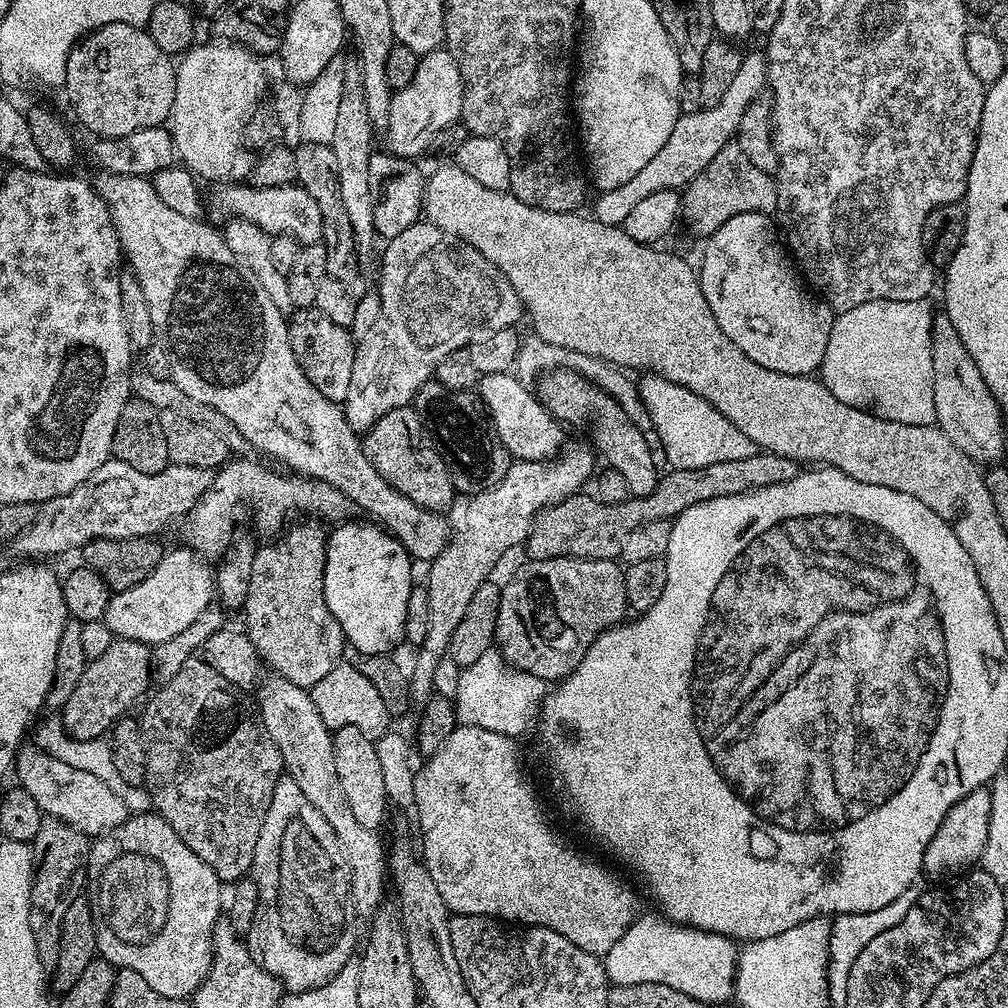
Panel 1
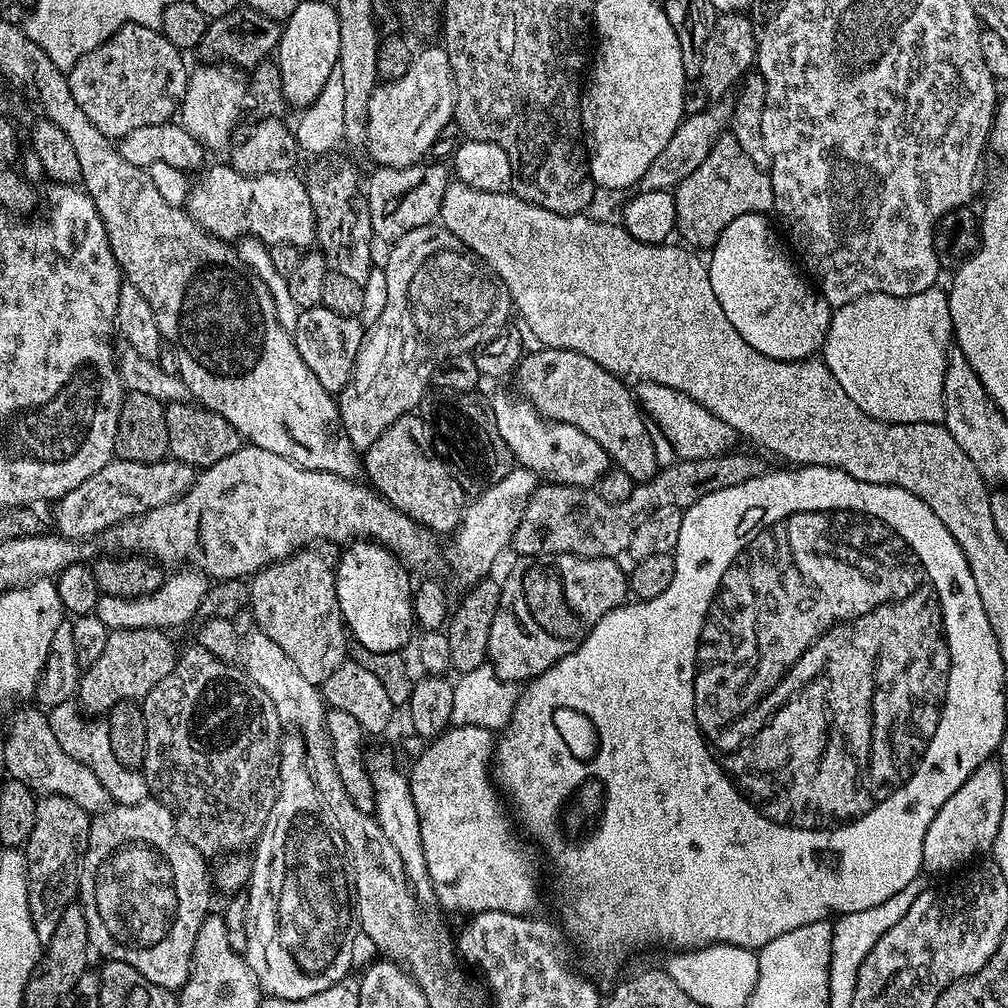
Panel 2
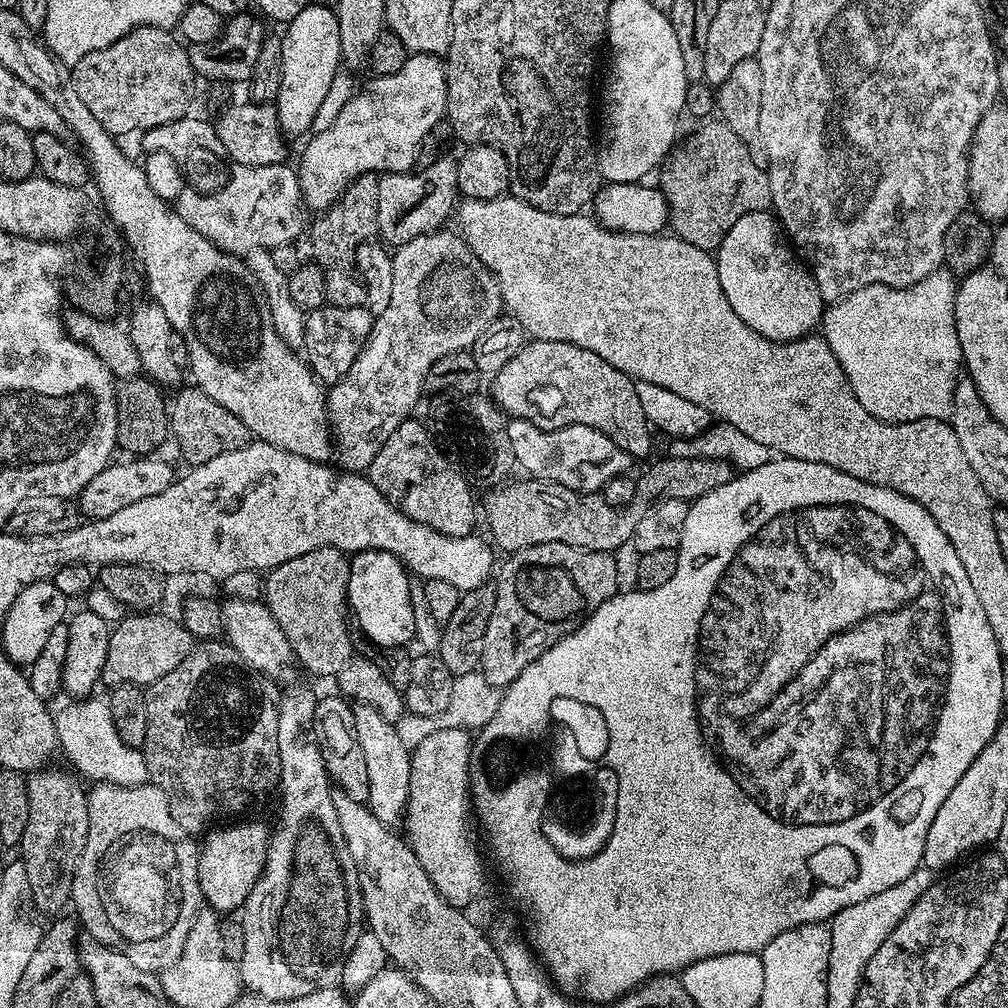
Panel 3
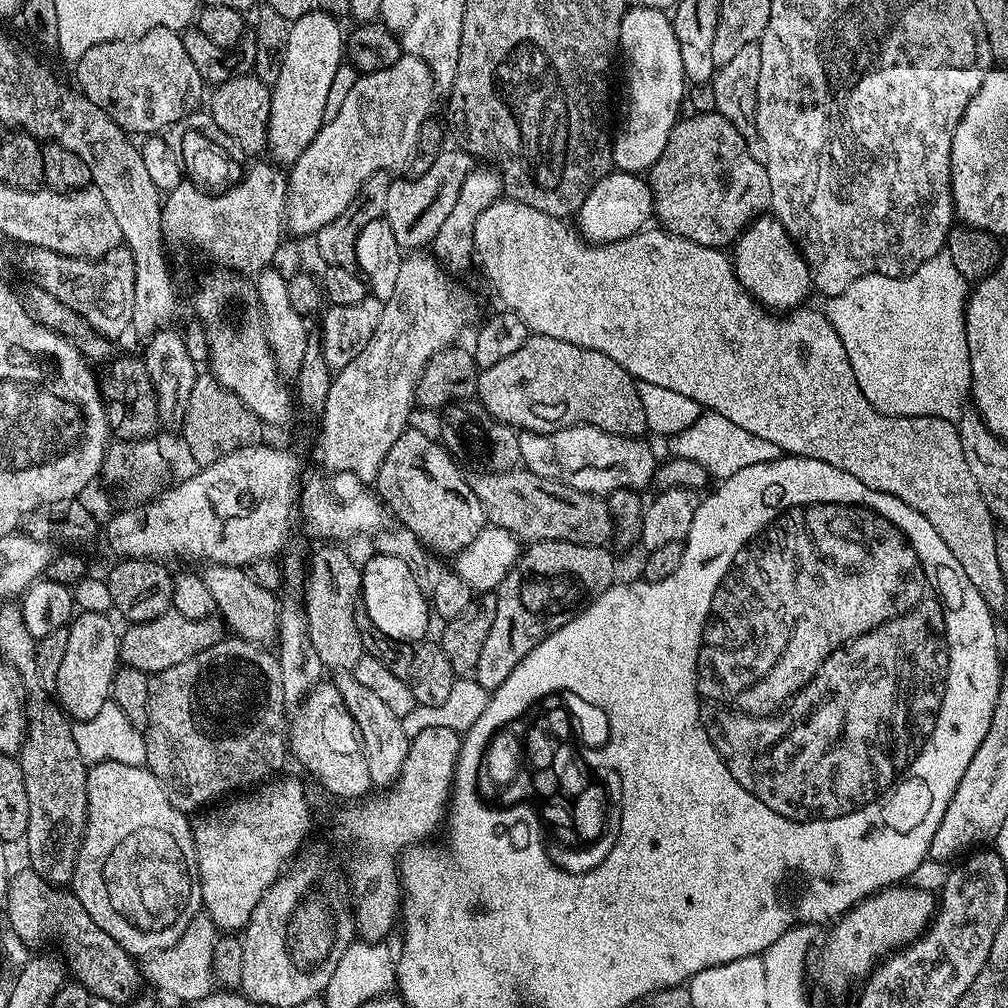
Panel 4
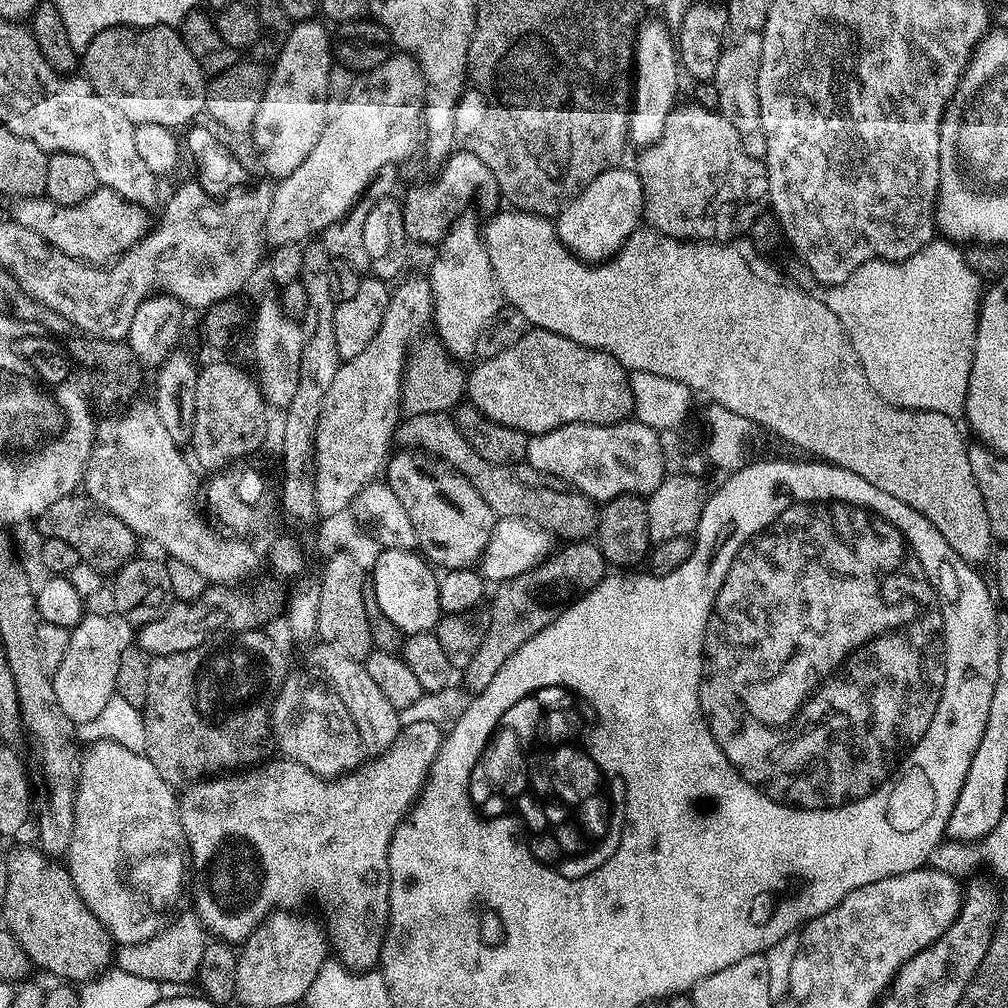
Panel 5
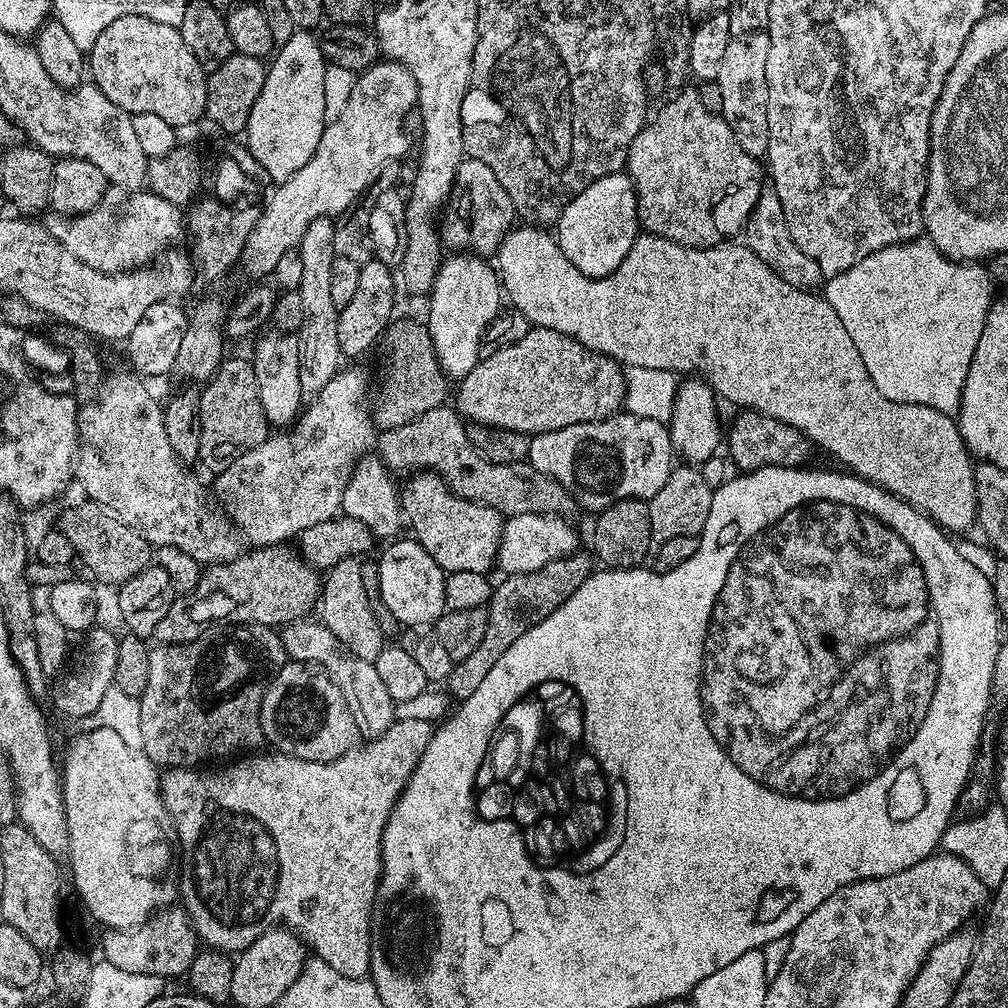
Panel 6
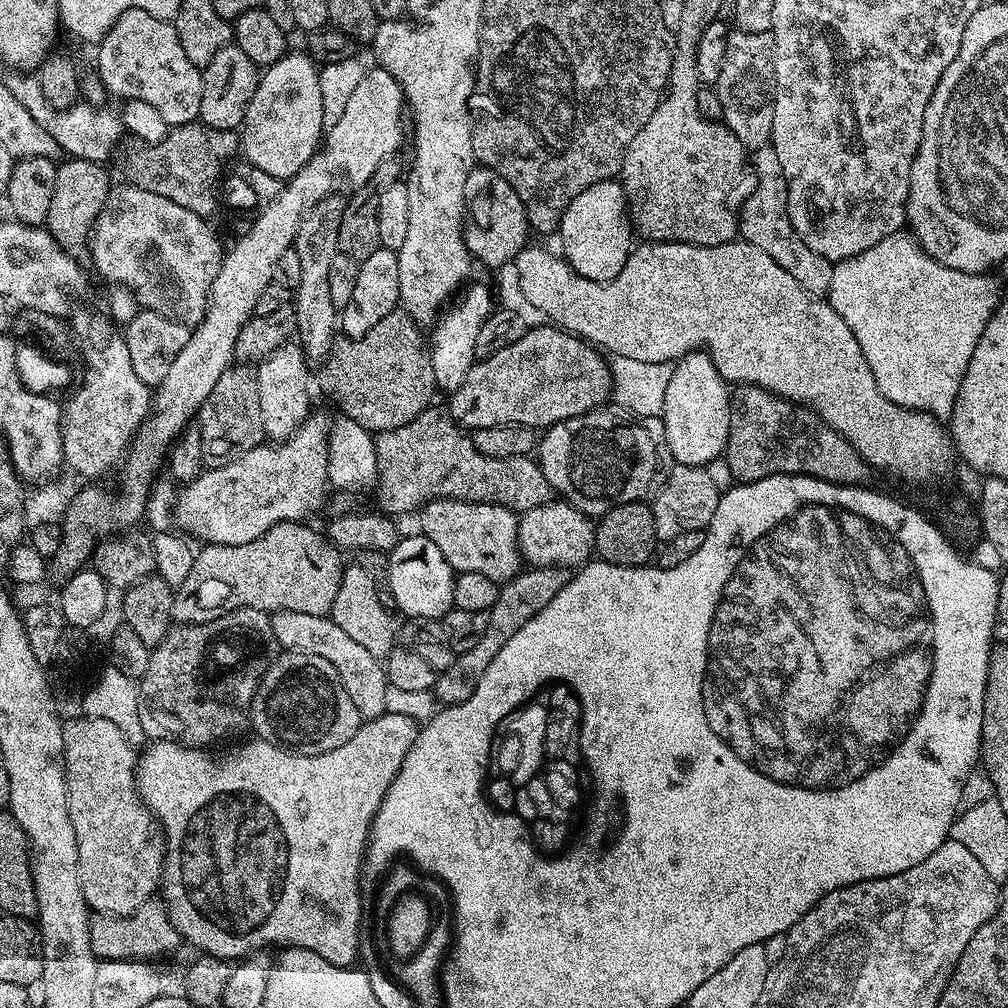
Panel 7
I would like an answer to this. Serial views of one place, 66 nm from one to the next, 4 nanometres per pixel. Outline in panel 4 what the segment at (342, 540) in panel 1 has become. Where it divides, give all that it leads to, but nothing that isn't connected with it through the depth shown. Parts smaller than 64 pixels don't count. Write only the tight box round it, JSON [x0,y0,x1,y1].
[360,554,430,642]

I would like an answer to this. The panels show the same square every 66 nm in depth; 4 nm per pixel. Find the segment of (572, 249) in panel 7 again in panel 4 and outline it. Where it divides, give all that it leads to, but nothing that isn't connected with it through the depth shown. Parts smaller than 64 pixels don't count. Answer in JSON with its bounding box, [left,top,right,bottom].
[578,170,653,244]

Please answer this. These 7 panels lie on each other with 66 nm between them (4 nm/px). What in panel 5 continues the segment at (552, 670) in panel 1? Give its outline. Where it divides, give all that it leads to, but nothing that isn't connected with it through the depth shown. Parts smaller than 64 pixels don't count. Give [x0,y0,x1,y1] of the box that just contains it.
[462,542,606,693]

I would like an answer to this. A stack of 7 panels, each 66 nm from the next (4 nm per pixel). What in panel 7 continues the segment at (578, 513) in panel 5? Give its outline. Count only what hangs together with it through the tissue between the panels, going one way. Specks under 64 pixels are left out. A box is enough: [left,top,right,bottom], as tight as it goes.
[375,406,554,514]

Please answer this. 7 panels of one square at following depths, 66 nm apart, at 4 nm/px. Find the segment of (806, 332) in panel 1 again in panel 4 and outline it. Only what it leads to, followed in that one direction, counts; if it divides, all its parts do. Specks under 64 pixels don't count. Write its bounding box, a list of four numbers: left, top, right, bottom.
[734,214,813,310]

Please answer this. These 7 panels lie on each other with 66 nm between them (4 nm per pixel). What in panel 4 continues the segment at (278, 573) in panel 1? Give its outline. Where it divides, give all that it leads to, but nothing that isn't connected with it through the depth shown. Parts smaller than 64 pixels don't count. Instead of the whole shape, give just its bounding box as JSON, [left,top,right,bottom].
[302,546,366,670]

